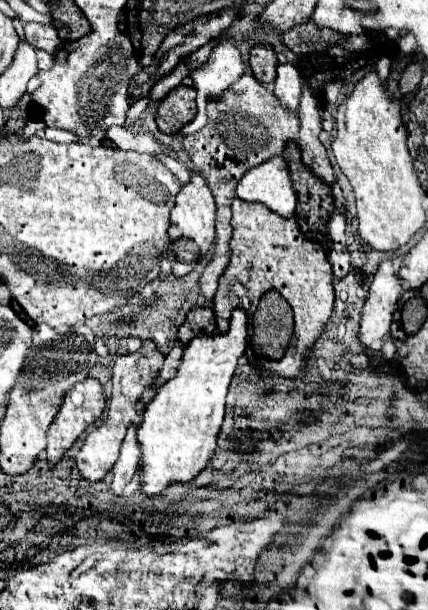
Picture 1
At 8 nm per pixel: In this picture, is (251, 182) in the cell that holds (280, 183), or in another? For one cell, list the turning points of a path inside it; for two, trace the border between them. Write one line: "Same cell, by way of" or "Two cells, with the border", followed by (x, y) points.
Same cell, by way of (265, 182)

